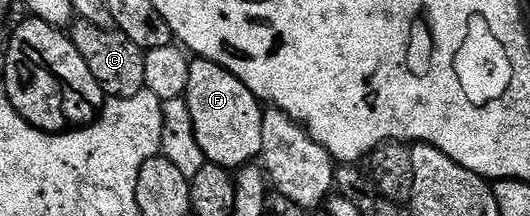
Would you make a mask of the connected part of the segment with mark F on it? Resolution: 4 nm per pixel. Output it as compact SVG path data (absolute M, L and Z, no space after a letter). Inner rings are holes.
M196 58L191 65L185 96L192 115L192 129L206 162L240 169L254 164L263 153L263 113L260 99L236 75L208 59Z

